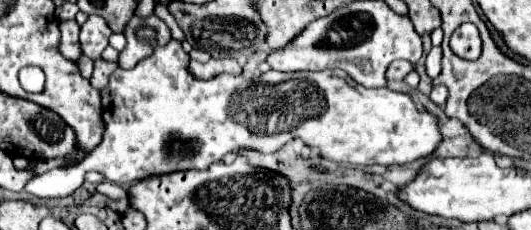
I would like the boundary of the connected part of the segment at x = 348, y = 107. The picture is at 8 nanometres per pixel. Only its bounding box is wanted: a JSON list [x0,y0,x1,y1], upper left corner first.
[25,39,441,199]

